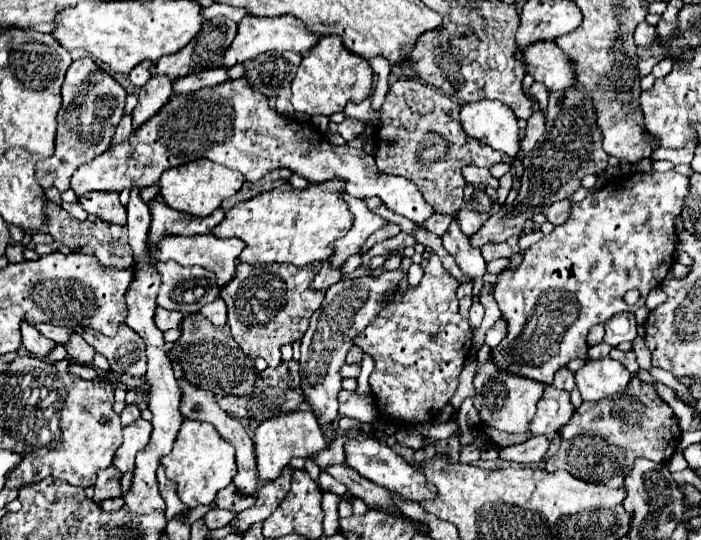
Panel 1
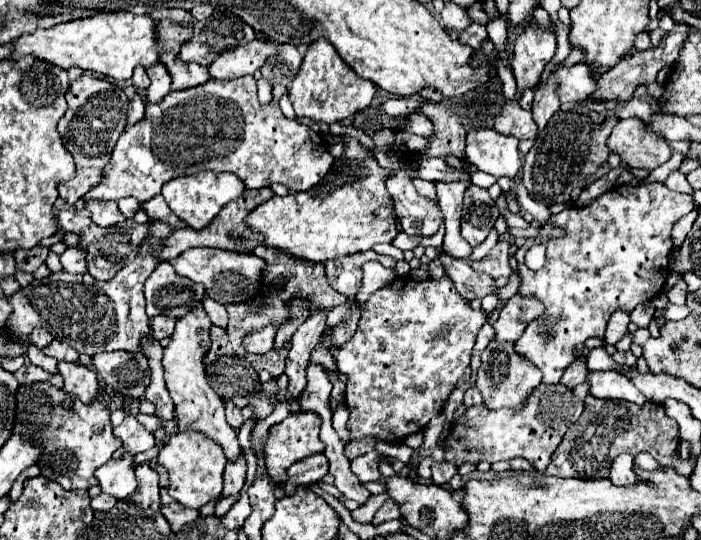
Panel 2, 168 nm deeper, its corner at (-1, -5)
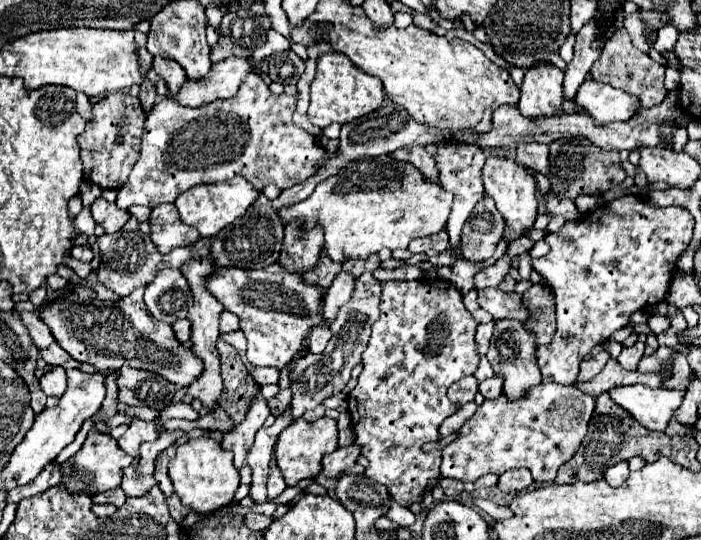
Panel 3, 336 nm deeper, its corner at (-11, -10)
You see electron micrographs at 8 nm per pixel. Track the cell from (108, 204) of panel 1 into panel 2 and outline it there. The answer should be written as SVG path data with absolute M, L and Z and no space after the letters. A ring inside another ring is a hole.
M87 200L85 208L91 212L91 220L97 226L115 226L117 222L123 222L125 216L119 212L117 202L99 202L99 200Z

